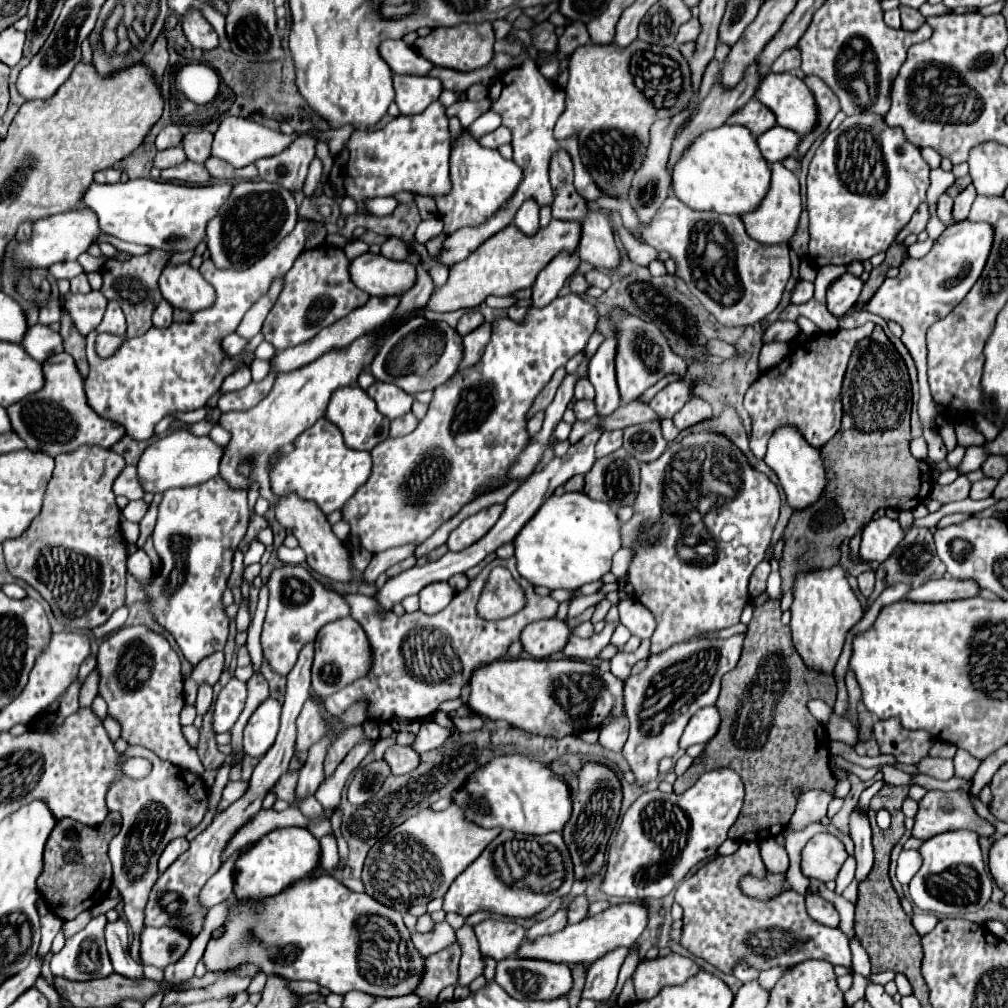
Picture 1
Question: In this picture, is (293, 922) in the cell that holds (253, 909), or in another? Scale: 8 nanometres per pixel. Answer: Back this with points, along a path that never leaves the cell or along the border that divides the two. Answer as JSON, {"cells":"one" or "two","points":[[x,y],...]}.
{"cells":"one","points":[[284,922]]}

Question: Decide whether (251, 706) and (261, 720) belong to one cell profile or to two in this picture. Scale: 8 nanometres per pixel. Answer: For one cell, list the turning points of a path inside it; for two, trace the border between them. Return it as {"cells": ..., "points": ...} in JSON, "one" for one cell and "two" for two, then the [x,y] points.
{"cells":"two","points":[[244,754],[242,747],[243,730],[251,716],[255,713],[255,710],[270,697]]}

